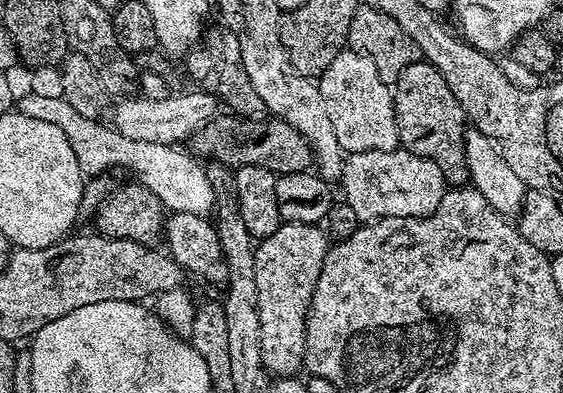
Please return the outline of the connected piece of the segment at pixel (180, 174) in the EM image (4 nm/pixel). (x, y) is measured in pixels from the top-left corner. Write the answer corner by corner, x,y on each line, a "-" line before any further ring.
30,91
25,95
21,105
19,101
19,112
31,119
55,123
55,127
67,135
67,143
71,143
71,151
75,151
75,159
79,159
79,167
86,178
112,174
113,169
130,169
137,176
134,177
136,184
147,187
147,191
154,193
169,213
208,218
214,212
218,204
217,193
201,167
202,162
192,152
177,145
127,139
127,135
123,135
112,124
100,125
100,120
79,115
79,111
75,111
75,107
71,107
71,103
67,103
64,97
48,98

